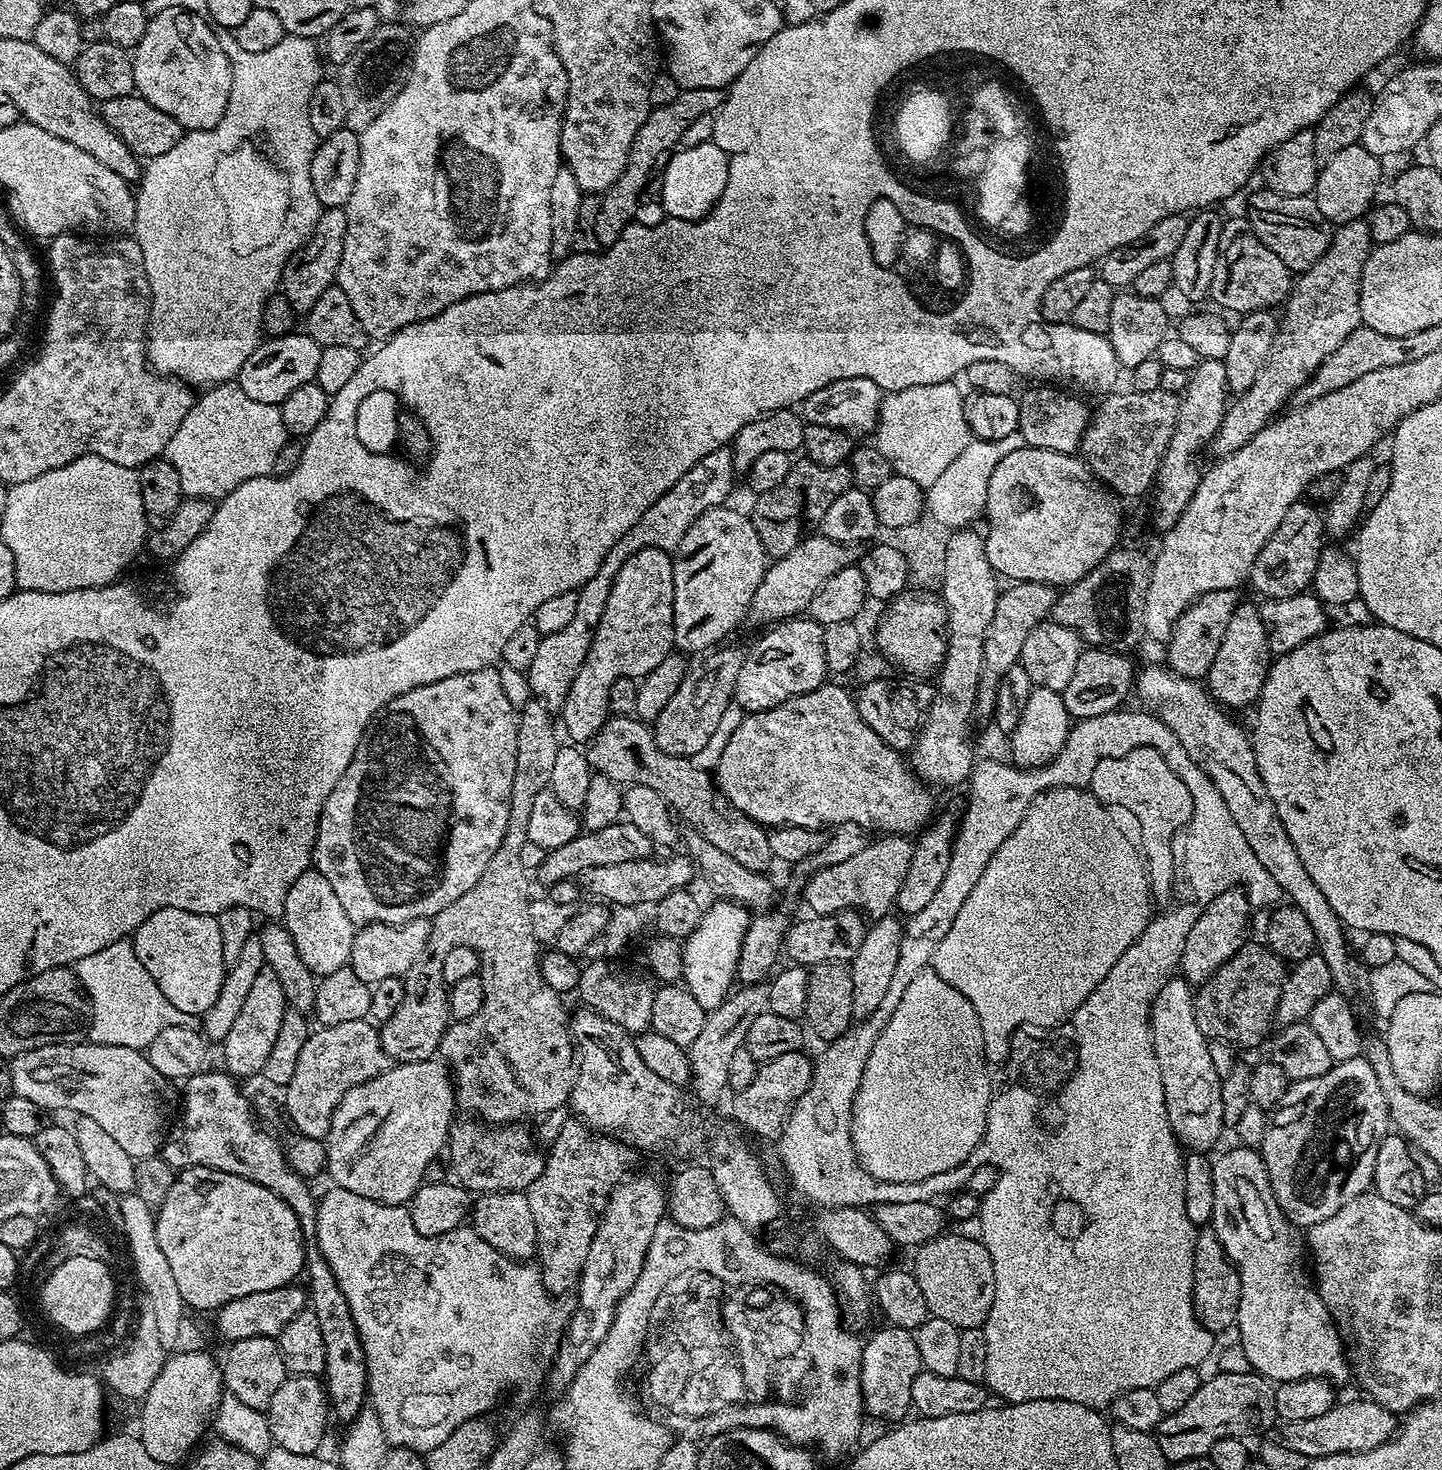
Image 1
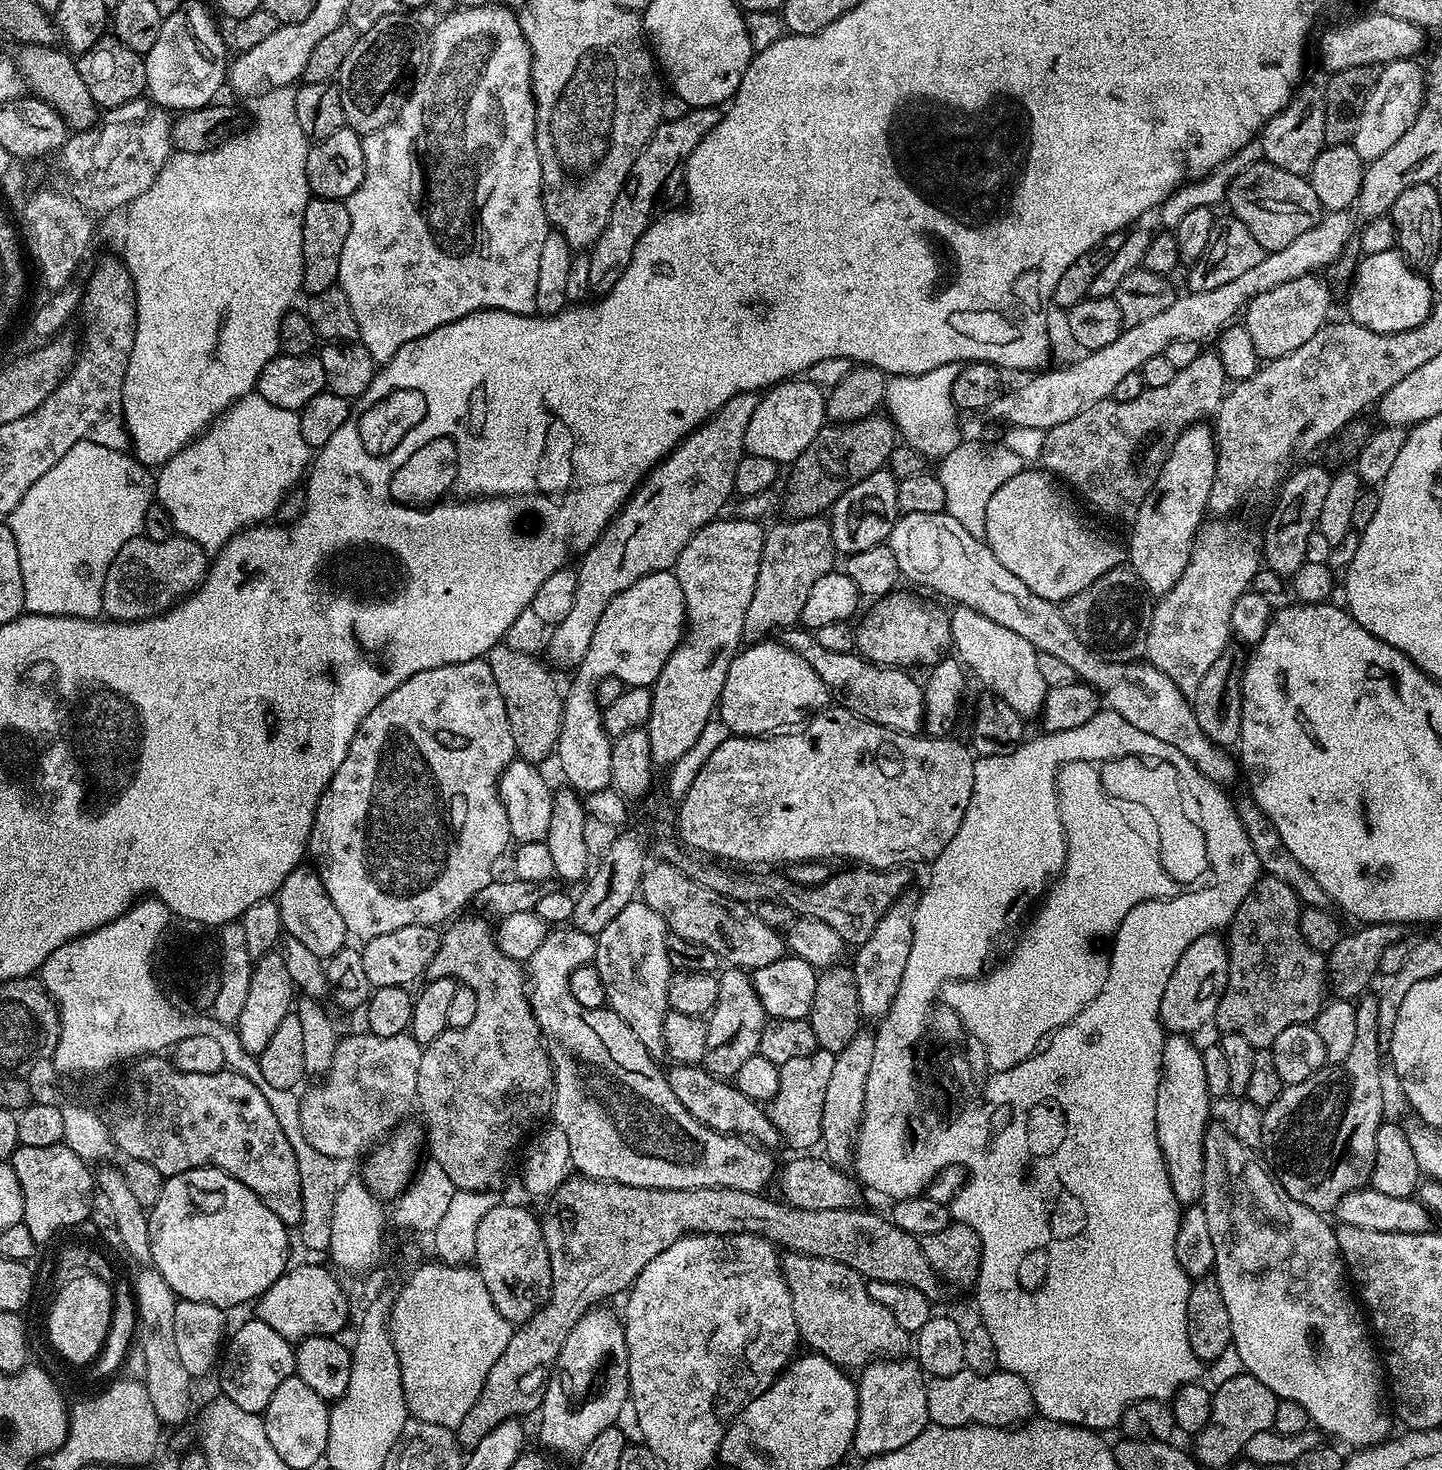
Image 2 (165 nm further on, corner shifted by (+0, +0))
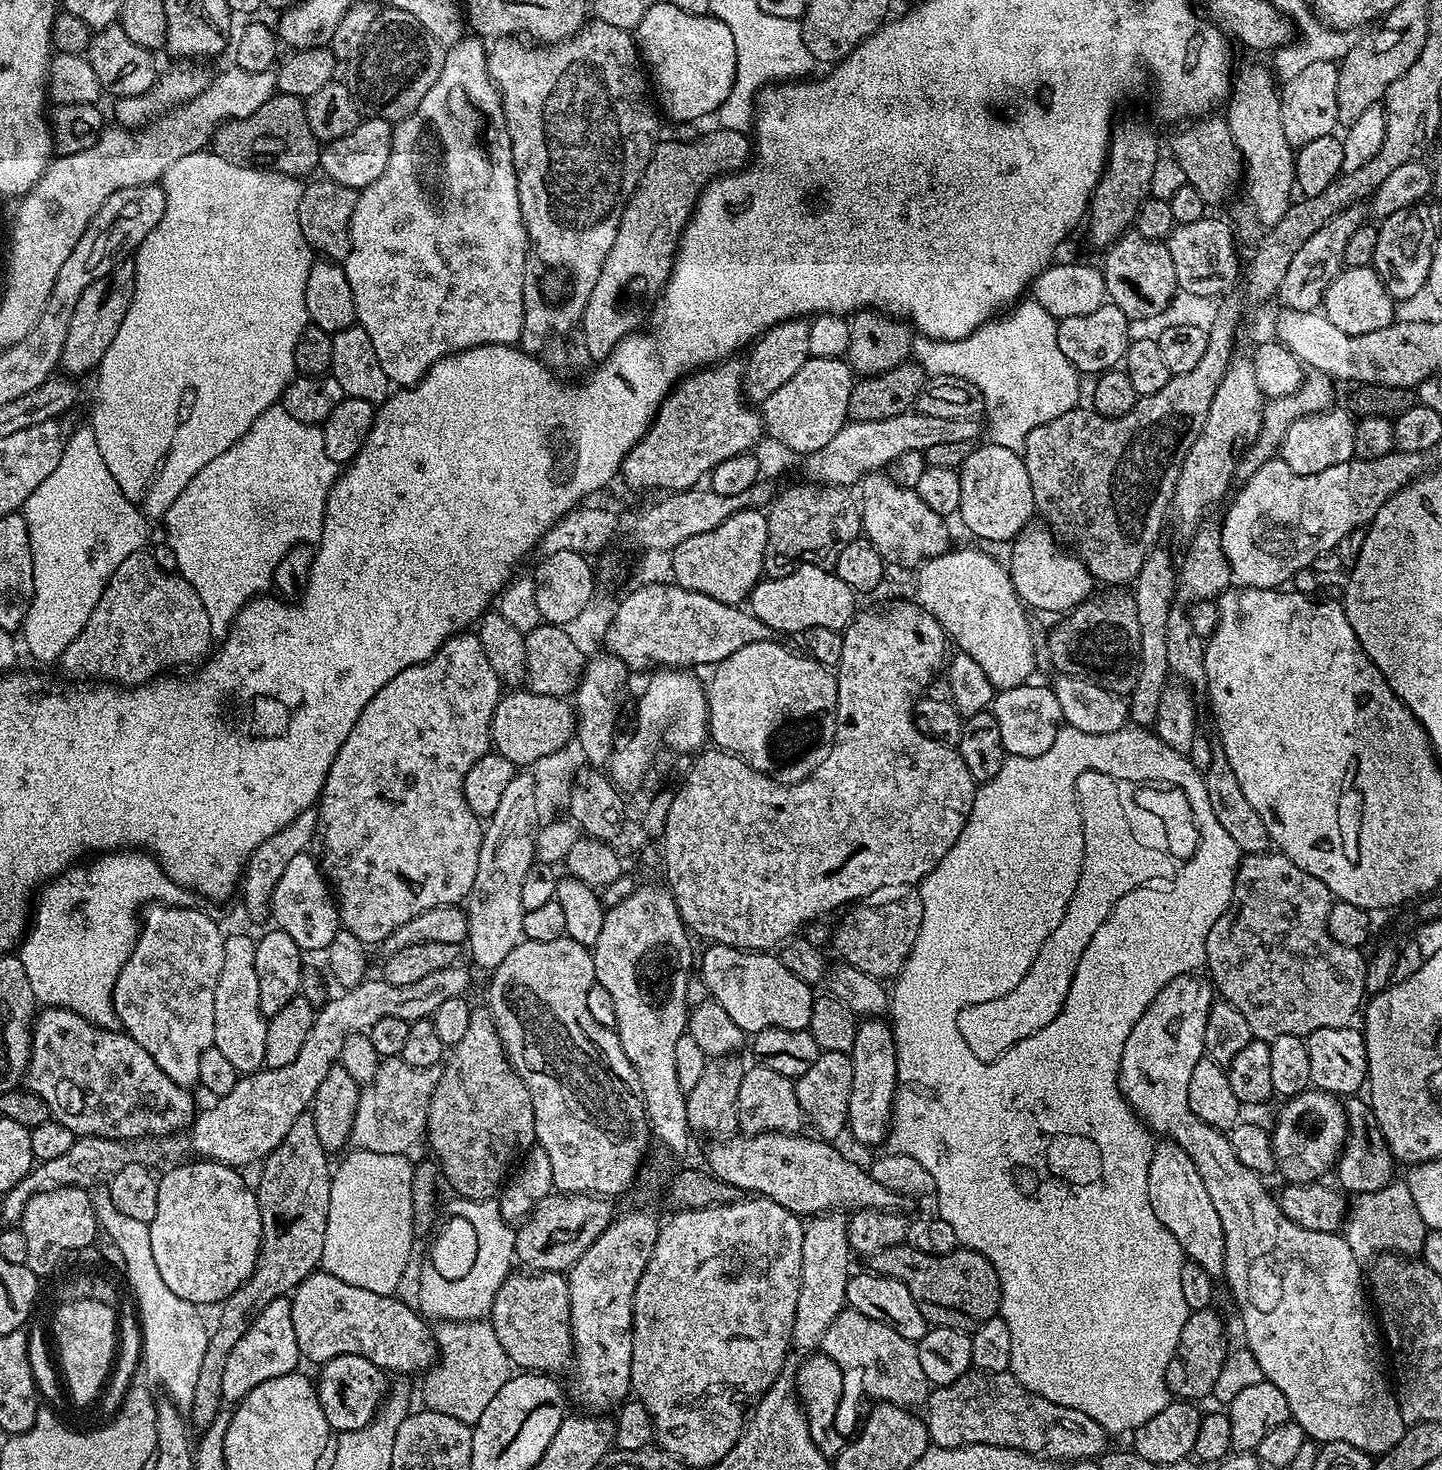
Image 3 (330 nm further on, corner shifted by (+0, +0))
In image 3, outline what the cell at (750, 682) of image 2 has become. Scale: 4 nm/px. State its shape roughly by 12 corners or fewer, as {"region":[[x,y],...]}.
{"region":[[775,639],[715,665],[711,743],[754,771],[835,736],[836,678]]}

